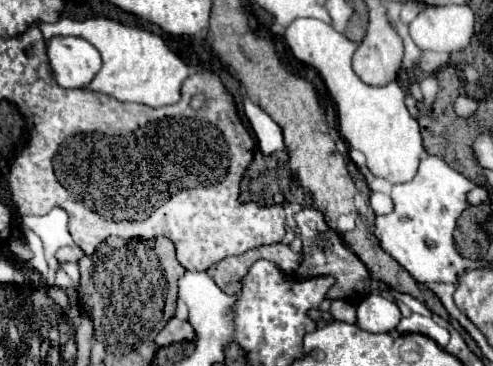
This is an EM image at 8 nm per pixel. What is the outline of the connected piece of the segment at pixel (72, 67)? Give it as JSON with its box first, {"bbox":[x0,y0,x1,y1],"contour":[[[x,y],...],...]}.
{"bbox":[47,36,101,88],"contour":[[[57,36],[47,42],[53,76],[63,88],[87,88],[101,70],[101,54],[87,40]]]}

